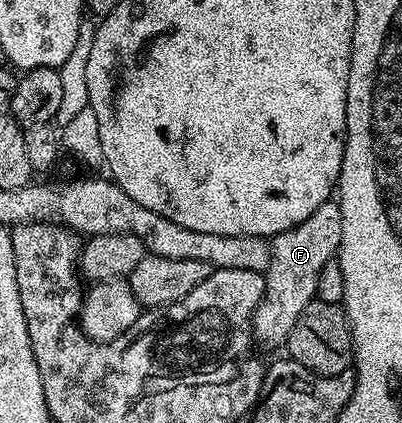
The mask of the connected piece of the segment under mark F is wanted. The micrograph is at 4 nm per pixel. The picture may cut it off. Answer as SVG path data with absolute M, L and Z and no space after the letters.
M336 201L319 204L307 220L295 228L277 235L271 242L271 260L265 271L265 295L253 313L252 337L265 346L277 346L286 341L299 320L299 312L317 297L319 272L323 264L337 253L337 245L343 236L343 216Z

